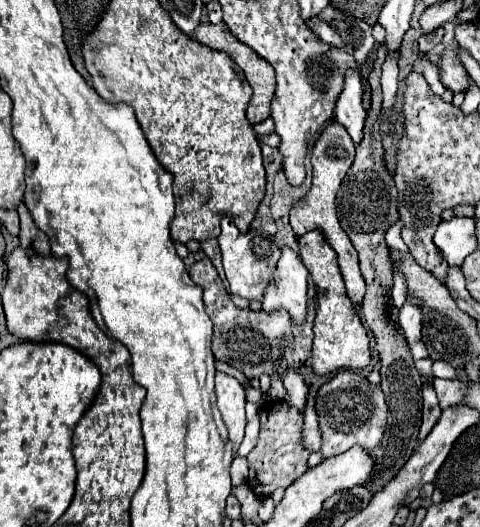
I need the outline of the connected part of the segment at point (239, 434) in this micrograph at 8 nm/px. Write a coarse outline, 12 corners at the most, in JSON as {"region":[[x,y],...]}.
{"region":[[216,372],[218,410],[235,456],[244,438],[246,392]]}

